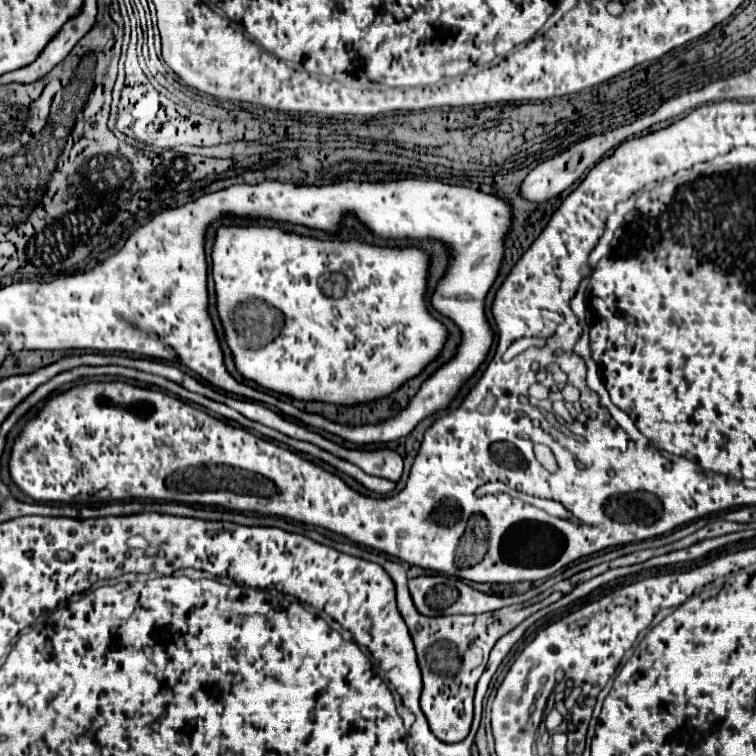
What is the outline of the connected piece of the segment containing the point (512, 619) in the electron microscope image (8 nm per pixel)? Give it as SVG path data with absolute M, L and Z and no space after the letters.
M375 555L373 557L375 563L379 563L389 577L395 581L395 595L397 595L397 605L399 605L399 613L403 613L403 621L409 627L409 633L413 637L415 643L415 651L417 651L417 661L423 673L423 693L421 693L421 711L429 721L429 729L431 733L443 741L443 743L459 743L463 741L469 734L471 727L471 719L473 719L473 695L475 695L475 685L477 679L481 677L485 665L479 665L475 669L465 669L463 667L463 653L475 645L481 647L485 657L489 655L491 647L497 643L499 637L503 637L505 633L509 633L511 629L515 629L521 621L525 621L529 615L533 615L535 611L555 603L557 599L561 599L565 593L569 593L577 583L589 579L589 575L581 573L575 575L571 579L561 581L559 585L553 587L551 595L537 601L537 603L529 603L529 605L519 605L519 607L505 607L499 611L491 611L491 613L481 613L481 615L449 615L449 617L423 617L421 613L417 613L409 589L407 589L407 573L405 569L395 563L389 561L383 555Z

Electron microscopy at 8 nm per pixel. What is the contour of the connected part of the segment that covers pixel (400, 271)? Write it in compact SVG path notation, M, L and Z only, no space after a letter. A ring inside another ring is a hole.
M221 223L215 231L211 263L217 315L225 331L225 343L233 353L237 373L247 381L255 381L291 399L339 407L355 407L385 399L435 361L449 339L445 325L425 307L431 255L423 249L381 247L361 241L357 235L349 235L341 241L335 237L301 237L269 225ZM325 271L345 273L349 287L341 299L329 299L319 291L317 279Z

